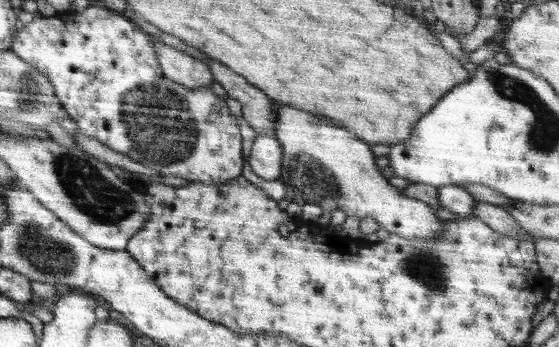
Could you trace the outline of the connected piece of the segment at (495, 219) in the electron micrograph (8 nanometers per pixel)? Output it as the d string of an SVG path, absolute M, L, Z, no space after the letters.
M477 201L475 213L480 220L484 220L489 227L503 235L513 236L519 239L533 238L505 211L504 207Z

